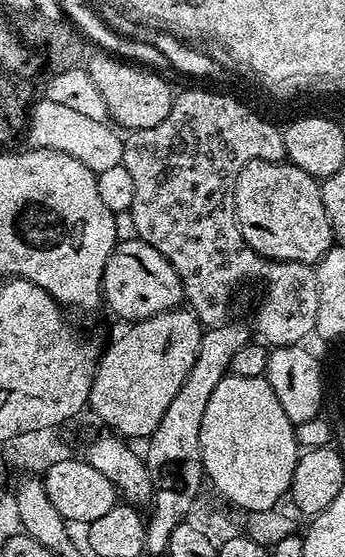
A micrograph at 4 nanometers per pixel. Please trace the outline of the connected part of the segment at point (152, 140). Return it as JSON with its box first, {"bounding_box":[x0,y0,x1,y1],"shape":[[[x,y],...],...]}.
{"bounding_box":[121,91,320,348],"shape":[[[183,91],[174,96],[169,109],[169,117],[165,117],[165,121],[161,121],[161,125],[153,125],[149,129],[141,129],[140,131],[132,131],[124,138],[123,141],[123,161],[121,166],[129,169],[129,173],[133,177],[133,205],[131,212],[133,213],[133,225],[137,225],[137,233],[139,238],[143,239],[149,245],[153,245],[153,249],[157,249],[157,253],[161,253],[161,257],[165,257],[165,261],[169,261],[169,265],[173,265],[173,269],[177,269],[177,273],[183,282],[183,298],[186,306],[191,312],[199,318],[199,322],[204,328],[220,327],[223,323],[228,322],[231,311],[231,298],[235,295],[235,290],[242,283],[247,283],[250,279],[256,279],[257,282],[263,283],[263,300],[259,303],[259,308],[255,311],[255,327],[259,330],[258,338],[262,340],[268,348],[277,347],[294,347],[304,342],[303,338],[314,332],[317,325],[317,305],[320,302],[320,292],[317,285],[317,273],[314,266],[310,263],[280,263],[264,259],[262,255],[258,255],[255,259],[251,259],[251,255],[255,252],[250,245],[243,240],[243,234],[239,228],[239,218],[235,212],[235,182],[241,173],[241,169],[245,169],[245,165],[249,165],[249,161],[254,159],[264,159],[265,161],[280,162],[285,156],[285,141],[283,140],[283,132],[274,122],[264,119],[262,114],[251,107],[247,108],[245,104],[238,103],[231,95],[218,95],[215,91]]]}

